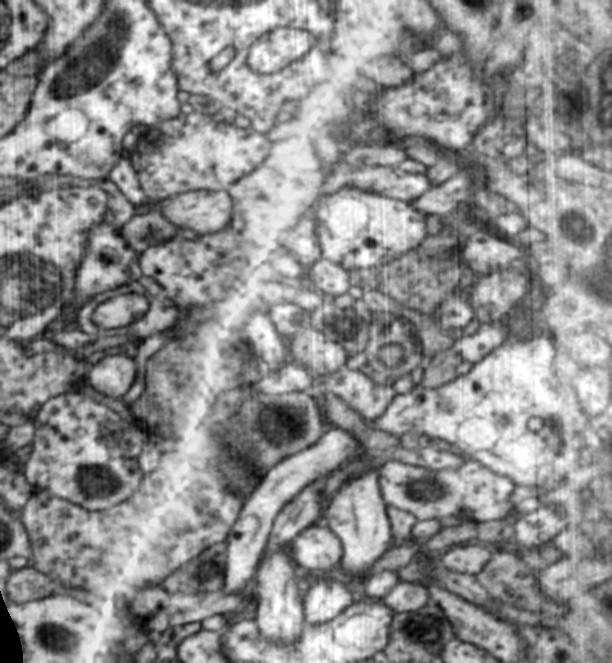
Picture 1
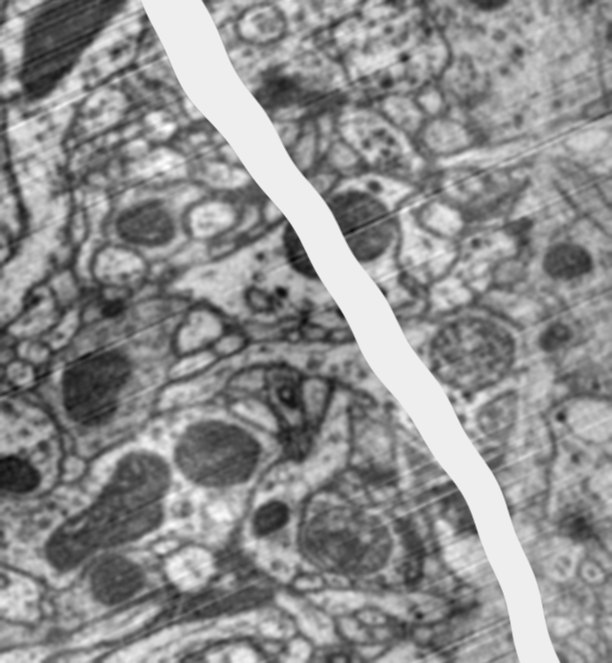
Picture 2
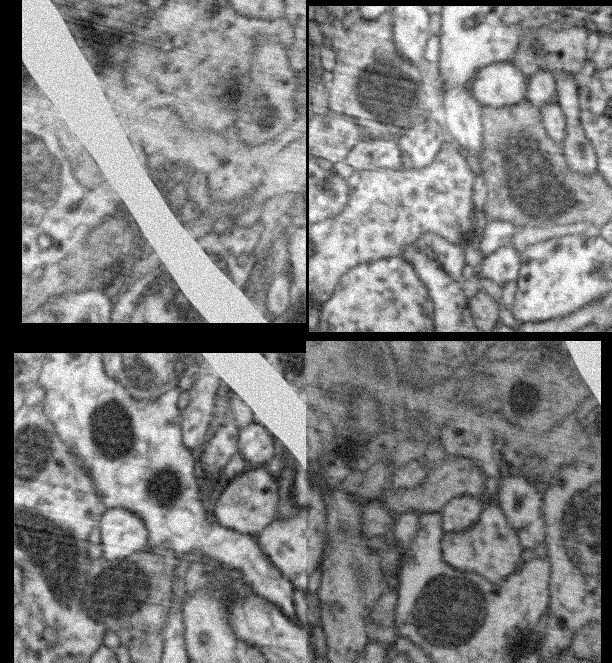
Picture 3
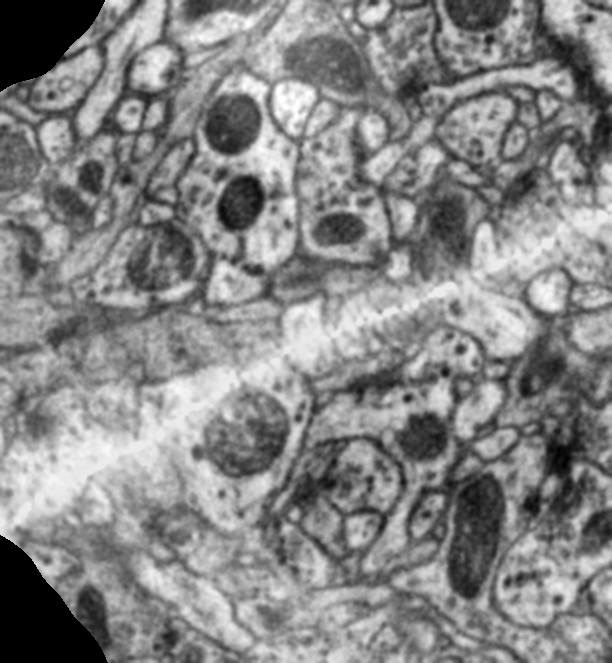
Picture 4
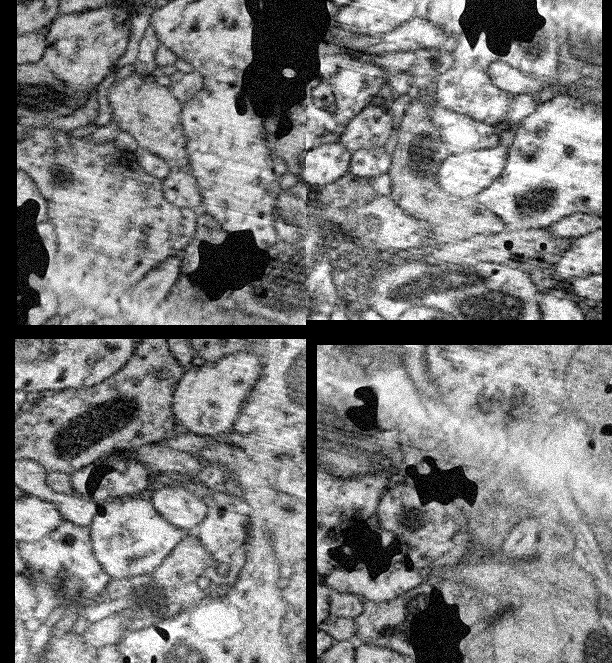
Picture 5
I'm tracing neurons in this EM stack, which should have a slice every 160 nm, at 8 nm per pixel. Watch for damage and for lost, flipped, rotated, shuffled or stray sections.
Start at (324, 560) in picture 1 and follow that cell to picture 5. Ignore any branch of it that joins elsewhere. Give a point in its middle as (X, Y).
(467, 175)

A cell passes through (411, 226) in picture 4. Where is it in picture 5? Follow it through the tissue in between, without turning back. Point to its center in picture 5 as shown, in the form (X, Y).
(466, 89)

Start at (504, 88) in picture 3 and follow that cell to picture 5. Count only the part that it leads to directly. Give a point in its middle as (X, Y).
(219, 26)

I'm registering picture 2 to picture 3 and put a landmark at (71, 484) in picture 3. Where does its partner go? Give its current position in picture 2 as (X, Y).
(198, 502)

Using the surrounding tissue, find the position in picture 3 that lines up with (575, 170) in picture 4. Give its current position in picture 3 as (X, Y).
(438, 280)

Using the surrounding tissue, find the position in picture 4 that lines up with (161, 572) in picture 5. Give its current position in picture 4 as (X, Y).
(325, 480)

